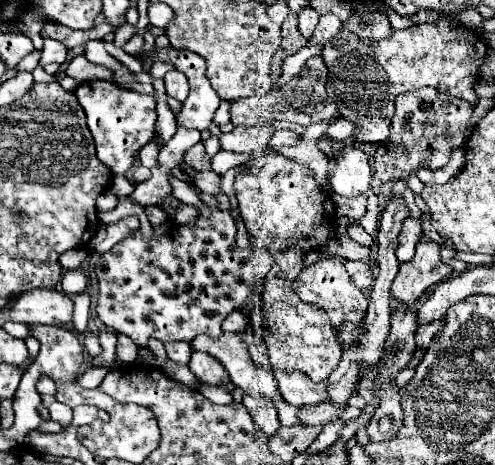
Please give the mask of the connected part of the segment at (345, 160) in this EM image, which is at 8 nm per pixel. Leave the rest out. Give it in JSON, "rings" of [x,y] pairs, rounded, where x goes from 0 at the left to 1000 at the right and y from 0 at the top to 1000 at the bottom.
{"rings":[[[695,316],[687,333],[675,338],[679,359],[663,376],[663,394],[675,415],[695,424],[719,424],[747,402],[747,351],[743,333],[719,316]]]}

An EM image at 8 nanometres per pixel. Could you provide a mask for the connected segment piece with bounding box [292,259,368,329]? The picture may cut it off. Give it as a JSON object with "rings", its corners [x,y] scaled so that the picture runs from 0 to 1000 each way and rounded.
{"rings":[[[646,557],[642,566],[614,574],[610,587],[598,596],[598,604],[590,609],[590,622],[602,630],[602,639],[610,647],[638,652],[642,660],[651,660],[663,673],[675,708],[687,708],[699,690],[703,695],[727,695],[739,677],[743,643],[727,622],[715,617],[711,600],[703,596],[687,557]]]}

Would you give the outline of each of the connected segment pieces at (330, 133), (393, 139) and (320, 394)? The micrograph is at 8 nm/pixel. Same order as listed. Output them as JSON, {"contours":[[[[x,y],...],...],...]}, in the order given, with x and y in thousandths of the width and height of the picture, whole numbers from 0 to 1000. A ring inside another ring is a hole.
{"contours":[[[[683,252],[671,269],[663,269],[663,277],[659,277],[659,295],[663,295],[663,299],[691,303],[691,299],[707,295],[707,290],[711,290],[711,282],[715,282],[715,269],[711,269],[703,256]]],[[[853,187],[800,209],[800,243],[792,256],[788,295],[772,316],[760,320],[756,342],[756,376],[772,394],[816,385],[840,372],[848,359],[889,363],[905,351],[913,320],[937,316],[954,277],[945,256],[958,228],[933,213],[913,213],[913,204],[897,204],[873,187]]],[[[554,794],[566,849],[594,875],[642,871],[659,862],[659,819],[634,824],[622,806],[606,798],[566,798]]]]}

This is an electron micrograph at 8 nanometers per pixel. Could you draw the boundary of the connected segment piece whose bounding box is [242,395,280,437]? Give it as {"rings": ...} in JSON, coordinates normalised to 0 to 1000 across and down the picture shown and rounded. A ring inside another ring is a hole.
{"rings":[[[497,849],[489,867],[501,875],[501,884],[505,884],[505,892],[509,892],[517,918],[521,918],[525,927],[533,927],[541,940],[549,940],[549,935],[558,931],[558,923],[566,918],[562,892],[558,892],[558,880],[554,880],[549,862],[537,858],[537,854]]]}

